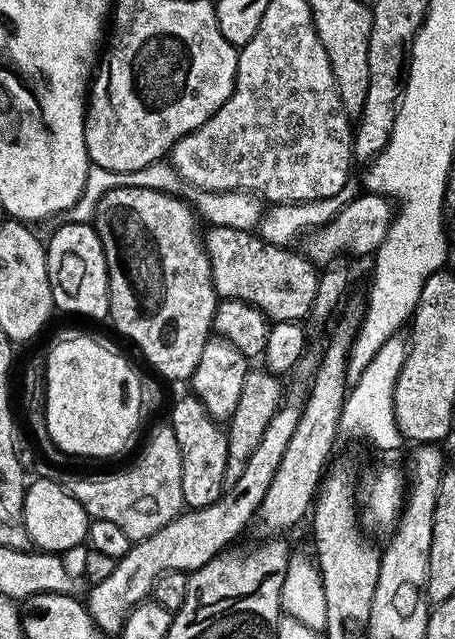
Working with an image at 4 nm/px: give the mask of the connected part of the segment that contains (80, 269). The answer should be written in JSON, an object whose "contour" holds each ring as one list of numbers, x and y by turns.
{"contour":[[63,222,50,240,45,241,48,262,48,282,52,286,54,307,59,313,71,312,74,316,87,316,90,320,105,321,110,314,108,266,104,246,93,224]]}

